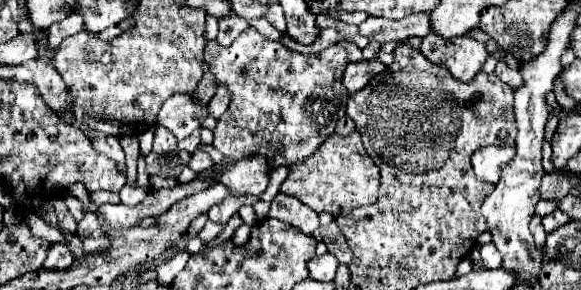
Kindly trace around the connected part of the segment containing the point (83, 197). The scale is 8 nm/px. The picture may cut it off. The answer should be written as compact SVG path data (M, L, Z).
M76 183L71 185L67 189L68 195L75 196L78 198L81 202L84 203L84 208L87 210L91 210L93 207L93 204L91 204L89 192L86 190L85 186L81 183Z

